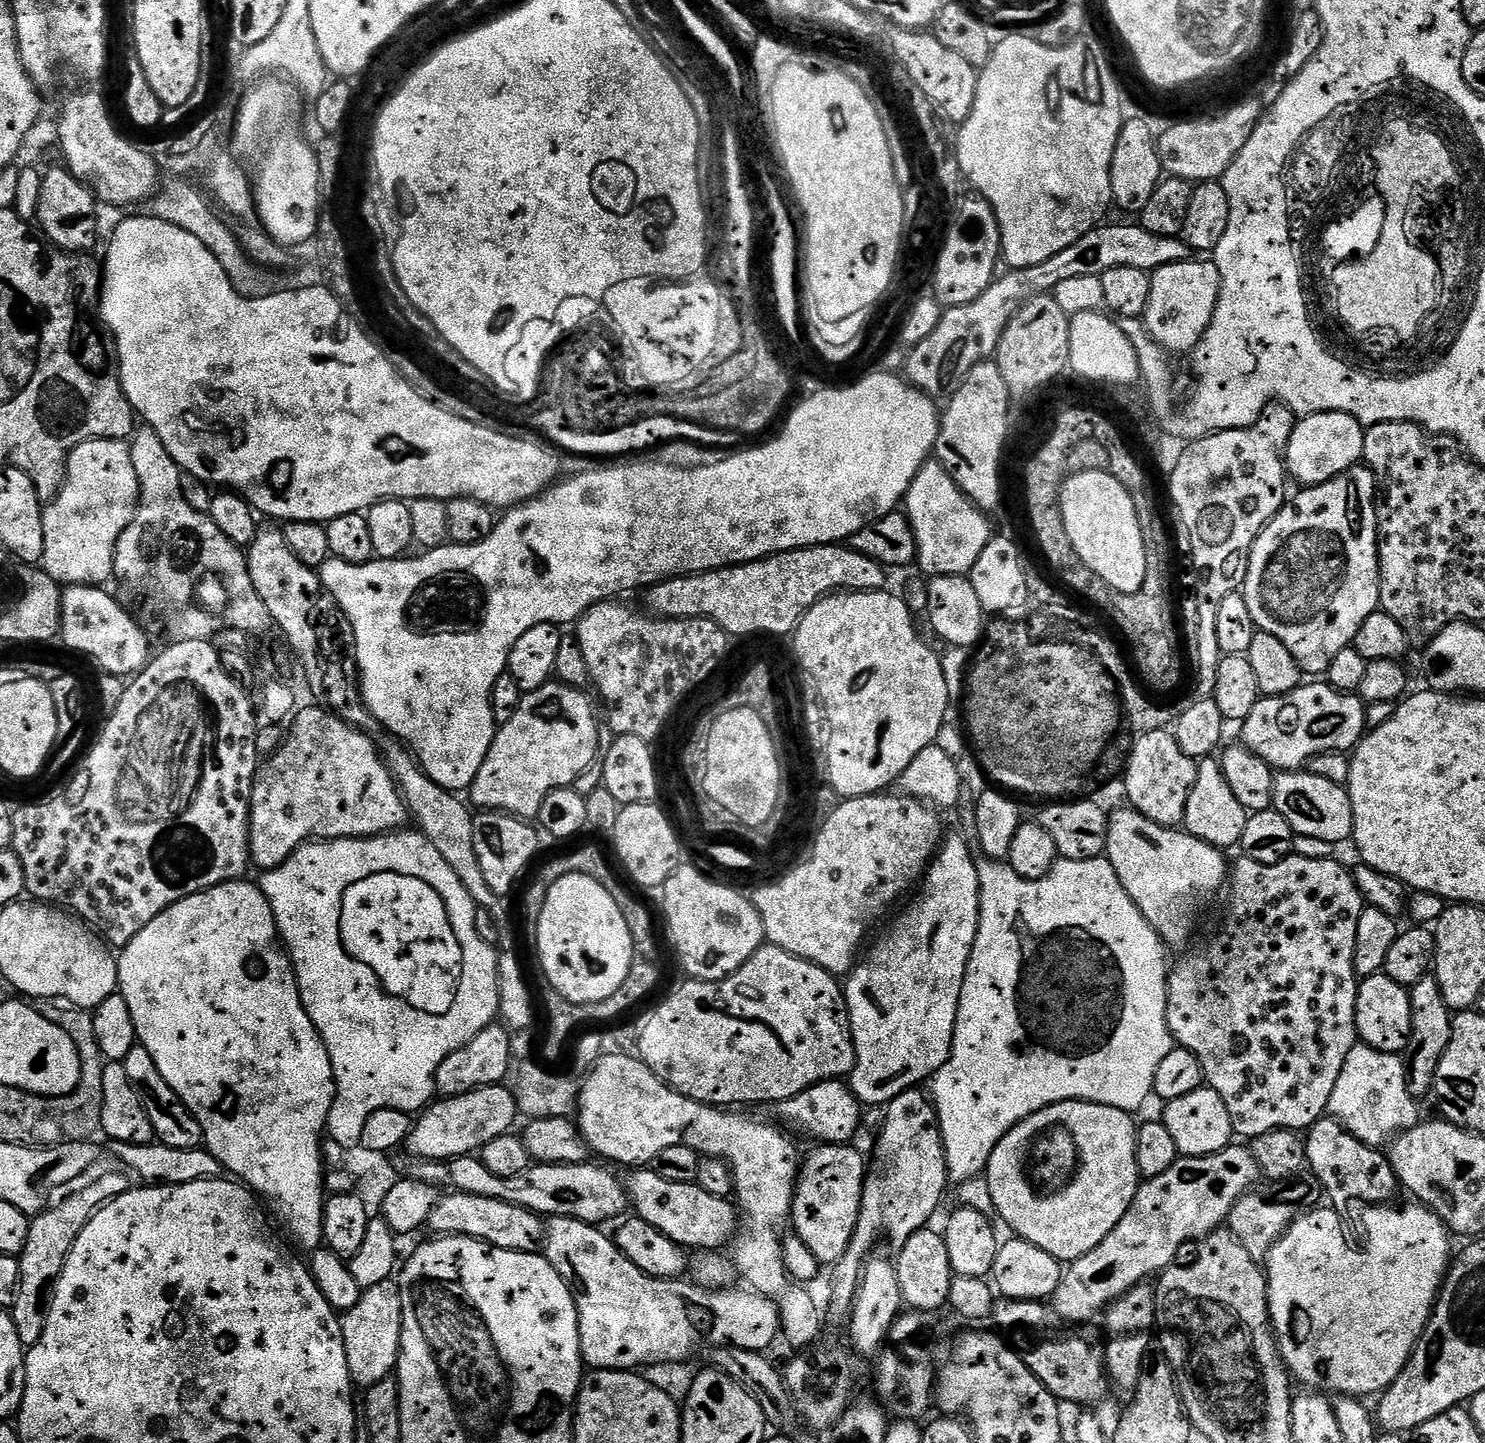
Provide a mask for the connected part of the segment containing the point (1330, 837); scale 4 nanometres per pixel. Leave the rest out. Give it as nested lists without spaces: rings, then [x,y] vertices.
[[[1307,770],[1280,772],[1276,777],[1272,803],[1276,812],[1282,814],[1286,822],[1290,822],[1297,836],[1318,838],[1333,846],[1339,846],[1343,840],[1353,839],[1354,810],[1345,785],[1318,778],[1318,774],[1310,774]]]

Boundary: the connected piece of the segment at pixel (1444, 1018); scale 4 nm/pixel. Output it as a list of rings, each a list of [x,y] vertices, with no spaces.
[[[1429,974],[1410,989],[1410,1010],[1412,1011],[1412,1037],[1403,1053],[1406,1070],[1406,1086],[1415,1098],[1422,1098],[1432,1092],[1432,1083],[1438,1070],[1438,1062],[1442,1062],[1442,1054],[1446,1054],[1446,1046],[1450,1046],[1454,1013],[1446,1006],[1442,998],[1442,990],[1438,990],[1435,975]]]

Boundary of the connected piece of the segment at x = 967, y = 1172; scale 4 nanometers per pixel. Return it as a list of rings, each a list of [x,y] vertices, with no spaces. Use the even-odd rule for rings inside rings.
[[[1107,855],[1086,858],[1085,860],[1057,860],[1056,865],[1046,874],[1046,878],[1023,880],[1014,874],[1007,863],[998,860],[981,859],[977,863],[980,883],[980,921],[978,938],[970,954],[966,978],[962,982],[962,998],[958,1002],[958,1018],[954,1026],[954,1042],[950,1058],[933,1074],[930,1081],[930,1100],[935,1105],[936,1123],[941,1132],[941,1142],[945,1146],[948,1163],[948,1179],[959,1186],[981,1175],[994,1154],[994,1146],[1018,1122],[1030,1118],[1046,1106],[1054,1106],[1067,1100],[1085,1100],[1091,1104],[1105,1104],[1129,1114],[1136,1111],[1153,1095],[1152,1083],[1162,1058],[1170,1054],[1174,1046],[1172,1031],[1168,1028],[1168,974],[1169,961],[1164,961],[1166,945],[1160,936],[1146,922],[1146,918],[1134,906],[1130,894],[1118,882],[1114,866]]]

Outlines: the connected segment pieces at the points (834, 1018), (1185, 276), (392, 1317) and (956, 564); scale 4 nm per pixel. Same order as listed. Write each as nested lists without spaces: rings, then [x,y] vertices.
[[[770,943],[761,944],[759,950],[750,957],[734,974],[725,980],[694,980],[672,992],[657,1008],[652,1008],[640,1020],[640,1037],[636,1040],[635,1051],[646,1067],[664,1084],[671,1086],[675,1092],[682,1094],[687,1100],[697,1100],[700,1104],[713,1106],[736,1106],[732,1104],[768,1104],[794,1098],[811,1084],[823,1080],[839,1080],[851,1077],[856,1065],[856,1051],[852,1041],[852,1027],[848,1017],[848,1004],[844,1000],[841,981],[830,975],[820,966],[814,966],[786,950]]]
[[[1193,258],[1174,262],[1170,266],[1162,266],[1151,273],[1152,281],[1150,282],[1150,302],[1146,306],[1143,314],[1143,321],[1148,333],[1152,336],[1152,341],[1159,344],[1165,353],[1172,352],[1191,353],[1200,345],[1200,339],[1206,334],[1210,322],[1214,318],[1214,310],[1218,302],[1220,293],[1220,275],[1218,266],[1208,258]]]
[[[397,1281],[378,1282],[378,1286],[363,1289],[355,1306],[343,1313],[340,1329],[346,1350],[346,1366],[353,1385],[357,1389],[367,1390],[389,1379],[396,1371],[402,1338],[402,1304]]]
[[[938,462],[920,467],[902,501],[902,508],[914,530],[917,567],[927,577],[967,575],[991,540],[989,517],[969,500]]]

